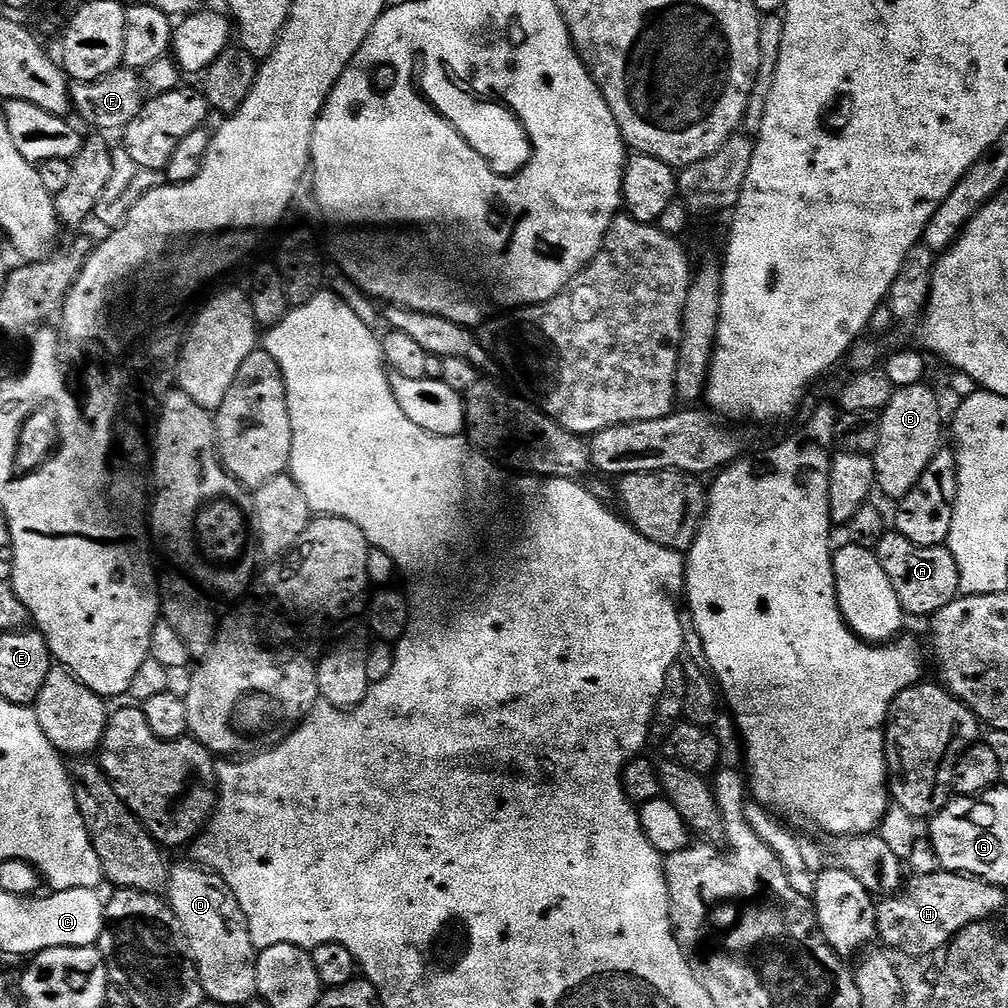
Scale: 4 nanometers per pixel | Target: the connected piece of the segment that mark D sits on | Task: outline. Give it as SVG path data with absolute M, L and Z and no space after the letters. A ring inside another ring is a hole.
M173 867L166 889L166 904L174 920L176 915L175 923L196 965L205 997L216 1004L244 1004L253 999L258 950L252 945L246 914L242 914L228 883L218 874L208 877L200 868Z

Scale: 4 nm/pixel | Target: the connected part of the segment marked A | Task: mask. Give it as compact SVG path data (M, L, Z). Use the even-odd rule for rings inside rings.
M888 530L877 539L874 551L878 562L882 562L882 570L886 570L886 578L890 578L890 586L894 586L894 594L898 594L898 602L902 602L909 617L931 618L935 612L942 610L942 606L954 602L961 595L958 562L954 562L954 554L950 554L947 546L918 546L901 532Z

